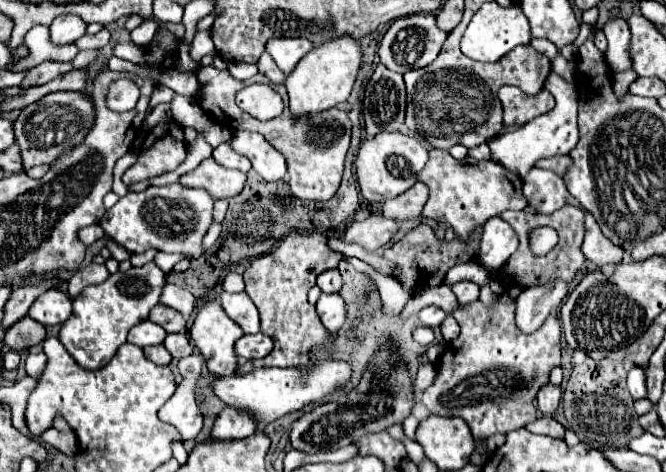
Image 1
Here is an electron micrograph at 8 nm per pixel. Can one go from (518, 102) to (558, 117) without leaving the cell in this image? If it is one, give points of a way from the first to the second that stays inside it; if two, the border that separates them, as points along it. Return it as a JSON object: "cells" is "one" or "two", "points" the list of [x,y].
{"cells":"two","points":[[518,126],[525,125],[528,121],[548,113],[548,111],[555,107],[554,96],[544,88]]}

